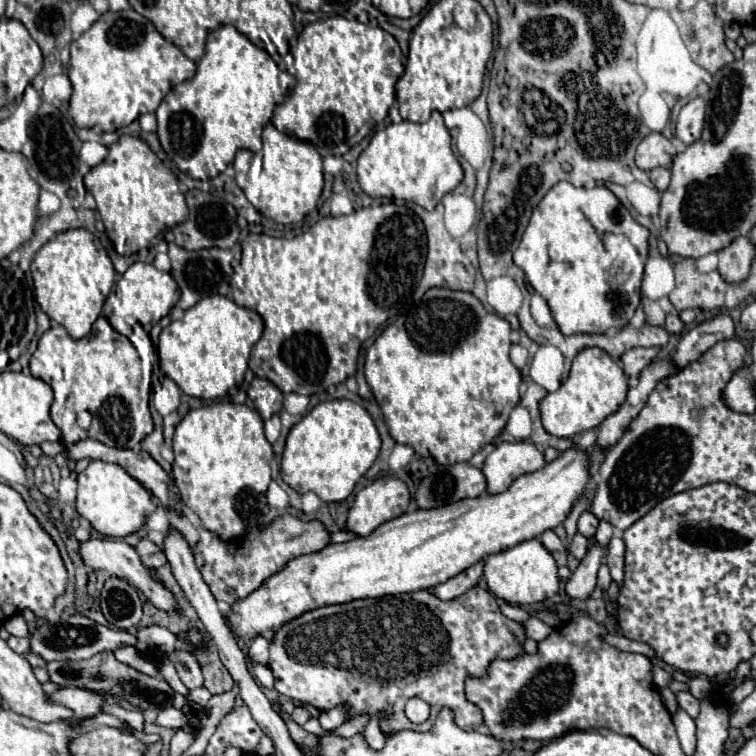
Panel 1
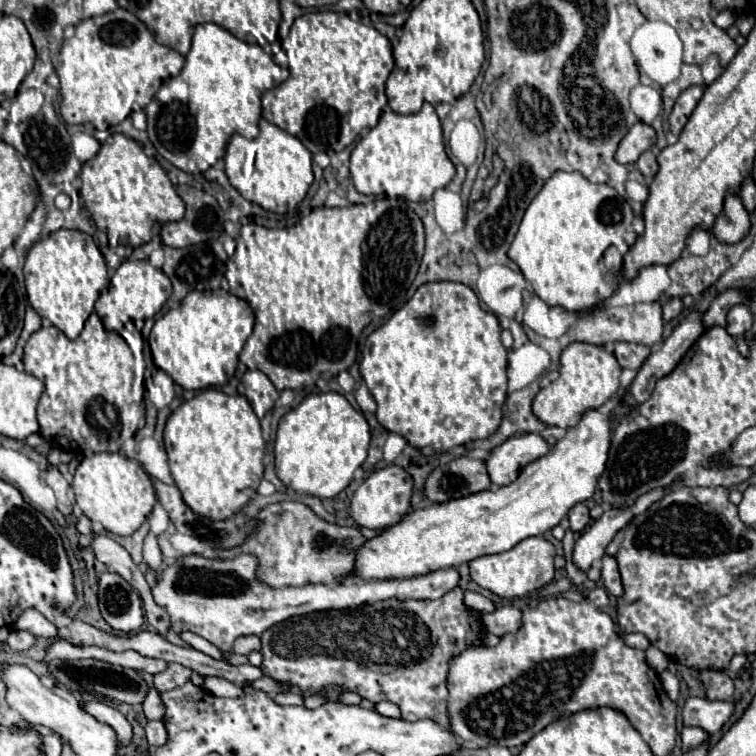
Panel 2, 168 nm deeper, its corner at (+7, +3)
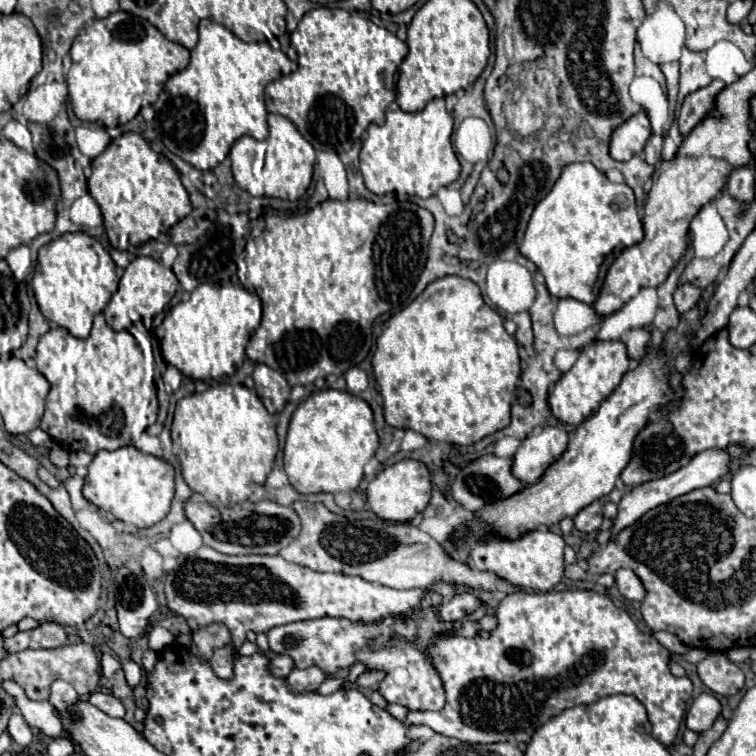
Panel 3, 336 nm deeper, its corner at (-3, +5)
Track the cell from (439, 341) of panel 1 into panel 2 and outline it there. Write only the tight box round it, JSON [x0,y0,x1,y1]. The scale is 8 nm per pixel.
[360,282,508,452]

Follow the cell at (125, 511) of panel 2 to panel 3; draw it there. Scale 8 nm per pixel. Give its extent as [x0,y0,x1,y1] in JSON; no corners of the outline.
[84,444,174,528]

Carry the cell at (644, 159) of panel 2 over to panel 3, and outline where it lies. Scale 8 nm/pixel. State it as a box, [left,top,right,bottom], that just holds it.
[644,134,662,164]

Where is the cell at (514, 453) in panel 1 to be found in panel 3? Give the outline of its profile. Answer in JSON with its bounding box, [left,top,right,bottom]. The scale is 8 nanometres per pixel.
[512,426,568,484]

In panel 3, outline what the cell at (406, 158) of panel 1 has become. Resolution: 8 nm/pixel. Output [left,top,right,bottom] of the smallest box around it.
[360,98,460,198]

